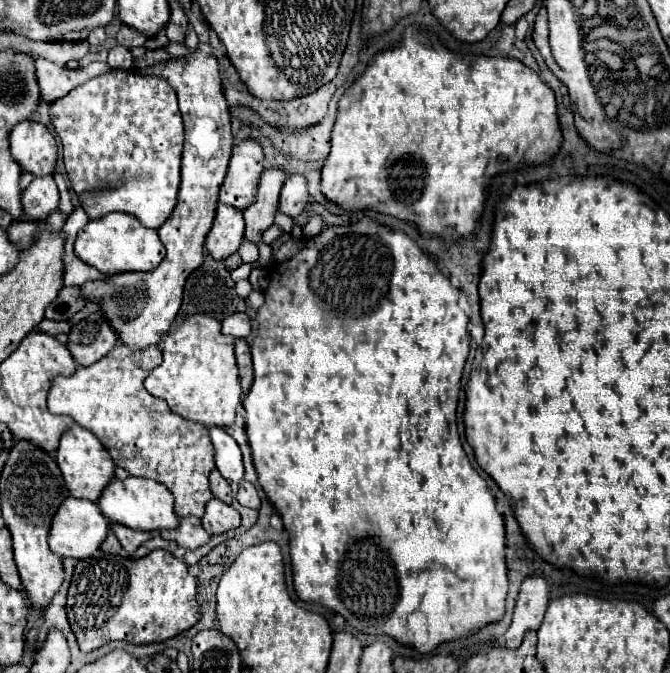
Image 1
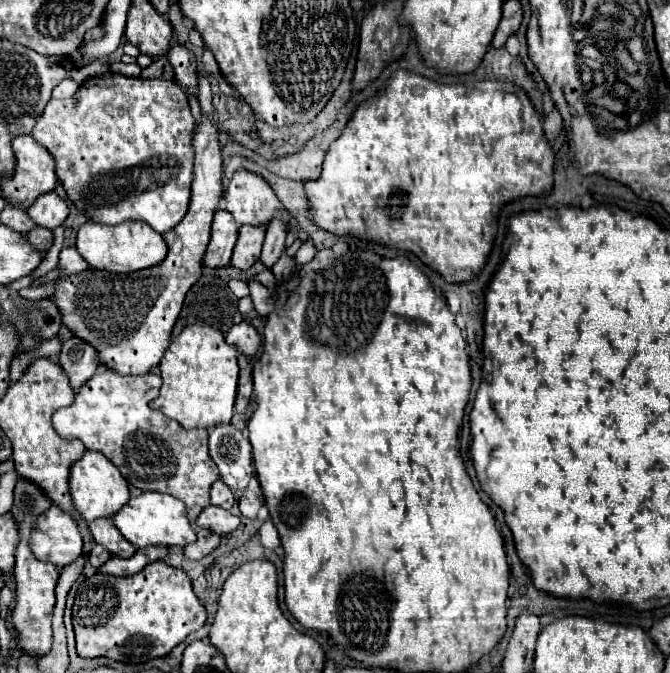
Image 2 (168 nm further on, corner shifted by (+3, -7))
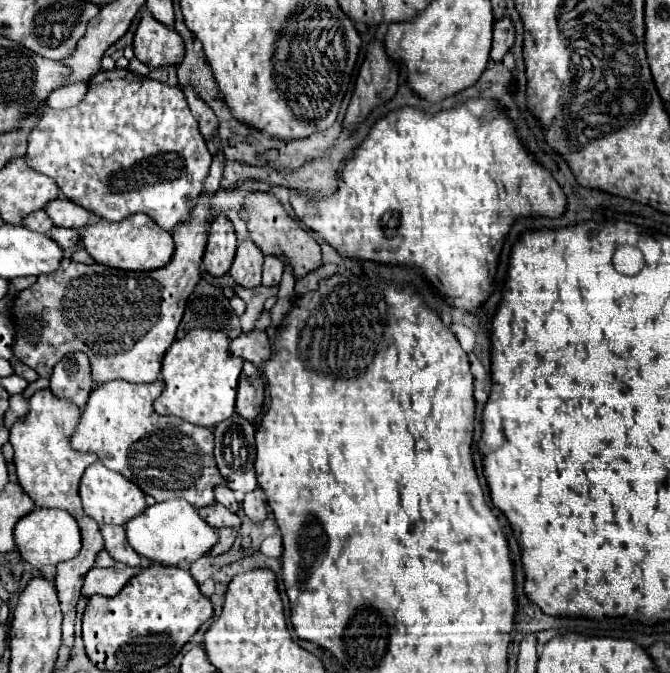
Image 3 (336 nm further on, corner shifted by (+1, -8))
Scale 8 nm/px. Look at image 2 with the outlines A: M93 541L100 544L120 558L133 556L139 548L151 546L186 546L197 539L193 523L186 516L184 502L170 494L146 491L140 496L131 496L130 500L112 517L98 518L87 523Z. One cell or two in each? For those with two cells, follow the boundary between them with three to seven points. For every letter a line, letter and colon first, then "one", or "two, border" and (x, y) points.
A: two, border (111, 517), (111, 522), (118, 531), (138, 548)

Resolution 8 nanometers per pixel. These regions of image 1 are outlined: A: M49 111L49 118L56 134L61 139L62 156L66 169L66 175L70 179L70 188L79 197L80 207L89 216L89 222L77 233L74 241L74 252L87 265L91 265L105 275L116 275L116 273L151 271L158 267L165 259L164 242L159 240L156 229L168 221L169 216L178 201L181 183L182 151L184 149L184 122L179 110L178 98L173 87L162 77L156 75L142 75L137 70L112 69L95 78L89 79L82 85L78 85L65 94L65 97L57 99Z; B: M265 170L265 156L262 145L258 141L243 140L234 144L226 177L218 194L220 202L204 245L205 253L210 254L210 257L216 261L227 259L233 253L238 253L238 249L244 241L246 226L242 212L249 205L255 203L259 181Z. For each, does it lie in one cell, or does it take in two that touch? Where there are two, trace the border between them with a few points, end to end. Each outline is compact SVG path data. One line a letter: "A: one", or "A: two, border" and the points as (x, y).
A: two, border (90, 220), (101, 217), (109, 212), (121, 211), (133, 214), (146, 226), (155, 229)
B: two, border (219, 202), (231, 204), (241, 212)

